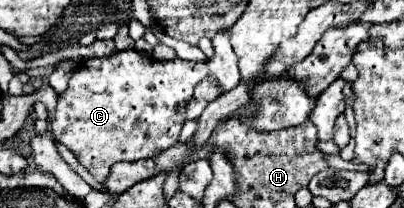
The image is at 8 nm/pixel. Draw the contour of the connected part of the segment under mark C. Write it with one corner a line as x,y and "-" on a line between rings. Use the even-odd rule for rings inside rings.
137,49
117,51
109,57
85,59
69,79
67,91
59,95
55,117
51,121
53,137
61,141
99,183
105,183
113,163
149,159
177,143
179,131
185,123
187,103
193,97
195,85
205,77
207,65
201,61
157,61
147,53
139,53

